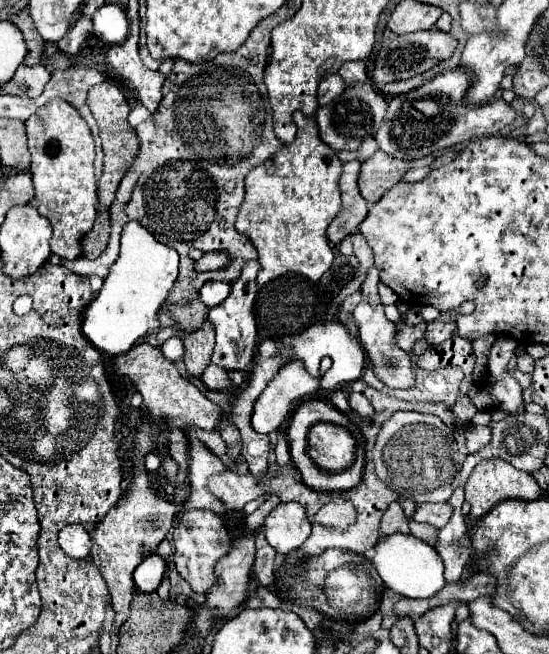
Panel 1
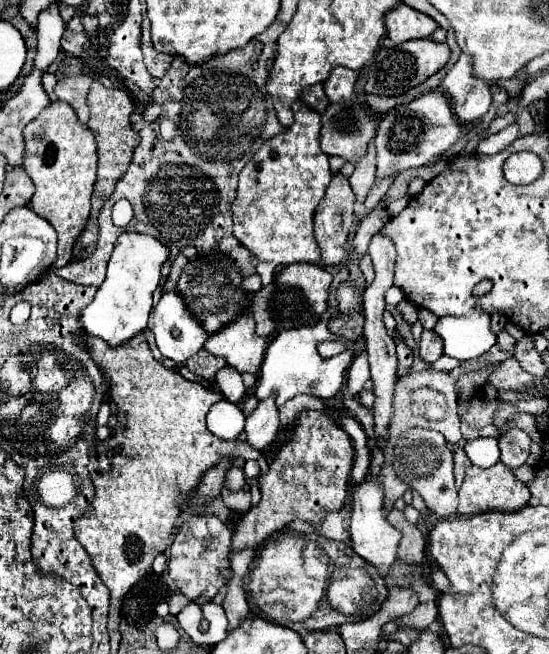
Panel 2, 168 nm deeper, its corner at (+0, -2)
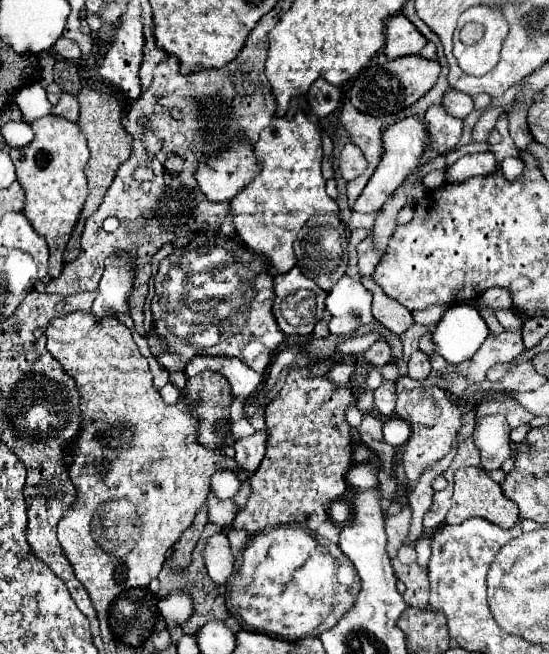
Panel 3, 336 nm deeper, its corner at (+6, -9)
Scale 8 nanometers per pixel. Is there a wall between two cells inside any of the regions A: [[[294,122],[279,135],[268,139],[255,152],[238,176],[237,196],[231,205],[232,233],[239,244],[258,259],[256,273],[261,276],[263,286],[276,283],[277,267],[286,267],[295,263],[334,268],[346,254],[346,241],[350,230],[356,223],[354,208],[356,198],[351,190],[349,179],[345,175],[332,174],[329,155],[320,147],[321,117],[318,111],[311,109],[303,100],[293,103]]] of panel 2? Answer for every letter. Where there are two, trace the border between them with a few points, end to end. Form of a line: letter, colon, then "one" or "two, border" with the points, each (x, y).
A: two, border (333, 175), (313, 213), (313, 236), (318, 246), (323, 266)

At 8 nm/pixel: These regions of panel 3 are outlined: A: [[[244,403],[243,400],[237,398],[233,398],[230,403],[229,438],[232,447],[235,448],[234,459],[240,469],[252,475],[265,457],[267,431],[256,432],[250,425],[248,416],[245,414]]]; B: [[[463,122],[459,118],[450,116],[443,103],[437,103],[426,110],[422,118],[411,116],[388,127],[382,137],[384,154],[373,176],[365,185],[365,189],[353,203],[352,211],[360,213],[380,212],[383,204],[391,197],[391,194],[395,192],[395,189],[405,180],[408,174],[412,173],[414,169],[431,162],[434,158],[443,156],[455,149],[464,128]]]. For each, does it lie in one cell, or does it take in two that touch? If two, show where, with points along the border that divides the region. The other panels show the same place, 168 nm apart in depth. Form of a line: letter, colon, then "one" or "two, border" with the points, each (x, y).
A: two, border (255, 430), (250, 435), (231, 442)
B: two, border (421, 118), (425, 126), (428, 142), (424, 146), (423, 154), (419, 159), (420, 165)

